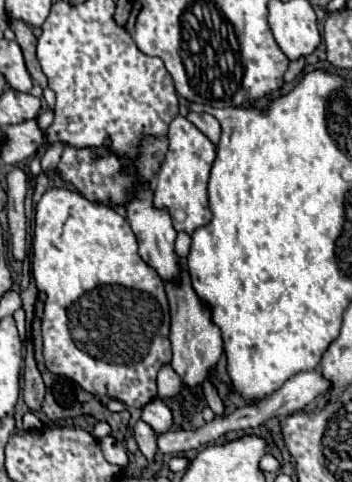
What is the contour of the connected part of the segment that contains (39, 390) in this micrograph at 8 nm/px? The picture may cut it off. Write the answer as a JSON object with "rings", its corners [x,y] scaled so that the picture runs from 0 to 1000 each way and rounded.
{"rings":[[[82,728],[71,741],[71,770],[65,770],[65,828],[77,836],[77,844],[105,857],[116,853],[116,836],[128,824],[128,799],[116,786],[116,774],[99,757],[94,732]]]}

